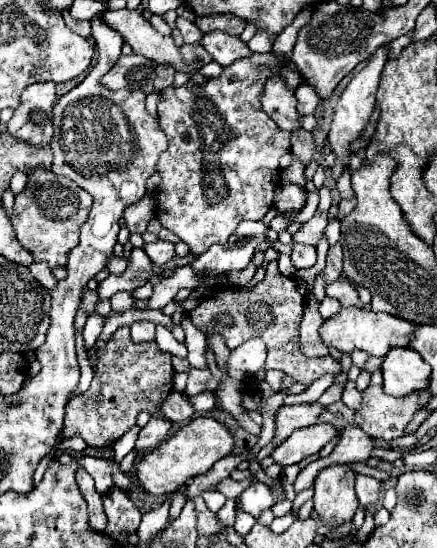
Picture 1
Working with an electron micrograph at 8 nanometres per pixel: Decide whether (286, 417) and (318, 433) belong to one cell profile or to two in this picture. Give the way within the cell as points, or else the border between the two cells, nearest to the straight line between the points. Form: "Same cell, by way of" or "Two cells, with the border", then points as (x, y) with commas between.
Two cells, with the border (271, 455), (273, 450), (287, 440), (295, 430), (311, 427), (313, 424), (318, 423)

